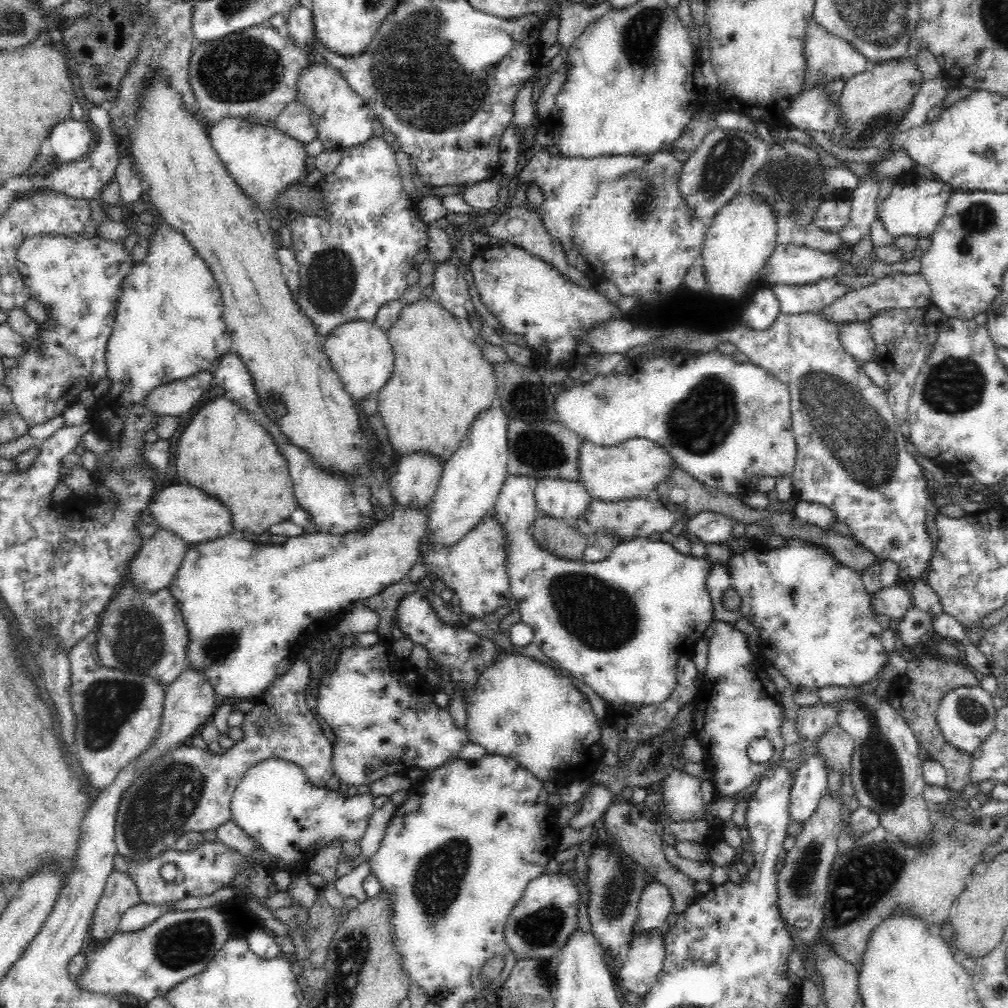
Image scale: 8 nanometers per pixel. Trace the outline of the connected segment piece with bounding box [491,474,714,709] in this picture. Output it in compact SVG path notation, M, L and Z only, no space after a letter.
M508 475L503 487L500 490L499 498L495 502L491 514L496 517L496 523L504 529L504 568L508 571L508 584L512 597L516 598L520 612L520 620L532 628L533 642L550 660L560 665L568 671L572 677L588 685L598 695L598 698L607 704L623 704L623 706L636 706L641 708L644 704L658 704L667 700L674 693L677 686L677 665L678 660L683 657L691 659L695 645L703 638L704 632L714 624L712 597L708 595L708 587L705 580L708 578L708 570L712 568L712 563L707 554L696 557L691 554L683 555L667 542L652 541L647 538L635 538L629 541L616 542L615 547L609 552L604 560L596 563L587 563L584 560L564 560L547 550L544 550L531 536L534 511L537 508L535 501L536 479L527 476Z

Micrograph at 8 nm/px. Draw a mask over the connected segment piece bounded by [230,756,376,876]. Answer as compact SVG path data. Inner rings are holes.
M275 756L268 757L268 760L262 760L249 768L244 773L243 780L240 780L236 786L230 801L231 819L250 838L255 838L257 846L263 848L263 852L275 858L275 861L270 861L264 866L270 876L274 876L274 872L280 869L280 862L285 866L292 866L292 862L295 862L296 868L290 868L289 872L307 873L310 870L310 858L316 856L322 848L326 848L336 838L341 838L344 842L360 840L368 828L368 822L375 809L374 798L369 793L347 797L335 790L316 787L308 781L302 768Z

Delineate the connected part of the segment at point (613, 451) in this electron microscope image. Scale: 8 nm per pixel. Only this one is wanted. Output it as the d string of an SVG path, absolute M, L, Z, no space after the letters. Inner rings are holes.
M632 438L609 446L581 441L580 446L576 468L580 471L580 482L592 499L610 502L652 497L660 482L671 480L672 474L679 472L672 456L648 439Z

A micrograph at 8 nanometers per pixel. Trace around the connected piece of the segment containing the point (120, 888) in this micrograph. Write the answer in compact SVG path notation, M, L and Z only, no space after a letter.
M119 869L118 872L110 872L90 920L89 937L104 944L117 932L121 916L140 902L134 881Z

